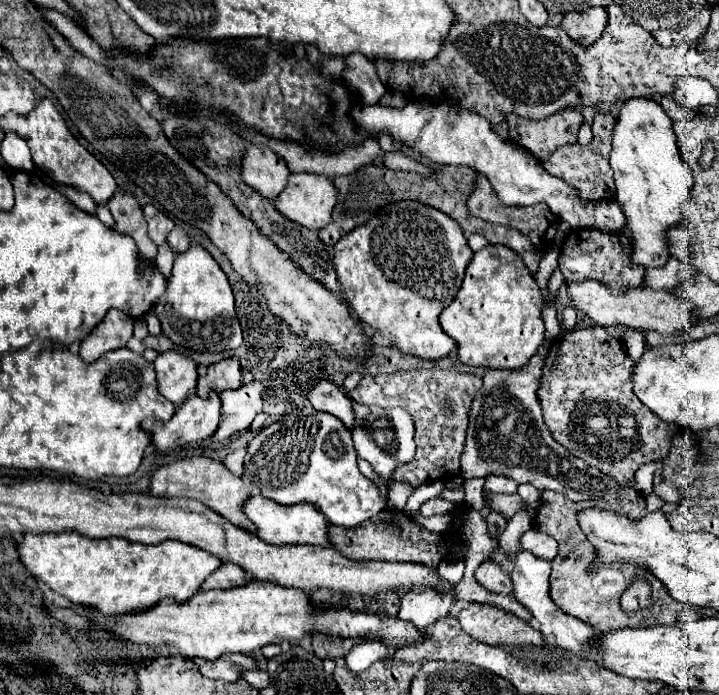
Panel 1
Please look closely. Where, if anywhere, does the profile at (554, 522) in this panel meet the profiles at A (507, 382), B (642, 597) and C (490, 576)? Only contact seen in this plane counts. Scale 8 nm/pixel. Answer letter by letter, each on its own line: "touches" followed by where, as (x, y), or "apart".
A: touches (575, 501)
B: touches (627, 587)
C: apart

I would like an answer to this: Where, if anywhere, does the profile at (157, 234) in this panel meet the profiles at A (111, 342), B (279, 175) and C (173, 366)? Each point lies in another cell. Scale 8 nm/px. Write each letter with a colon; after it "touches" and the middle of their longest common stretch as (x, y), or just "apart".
A: apart
B: apart
C: apart

